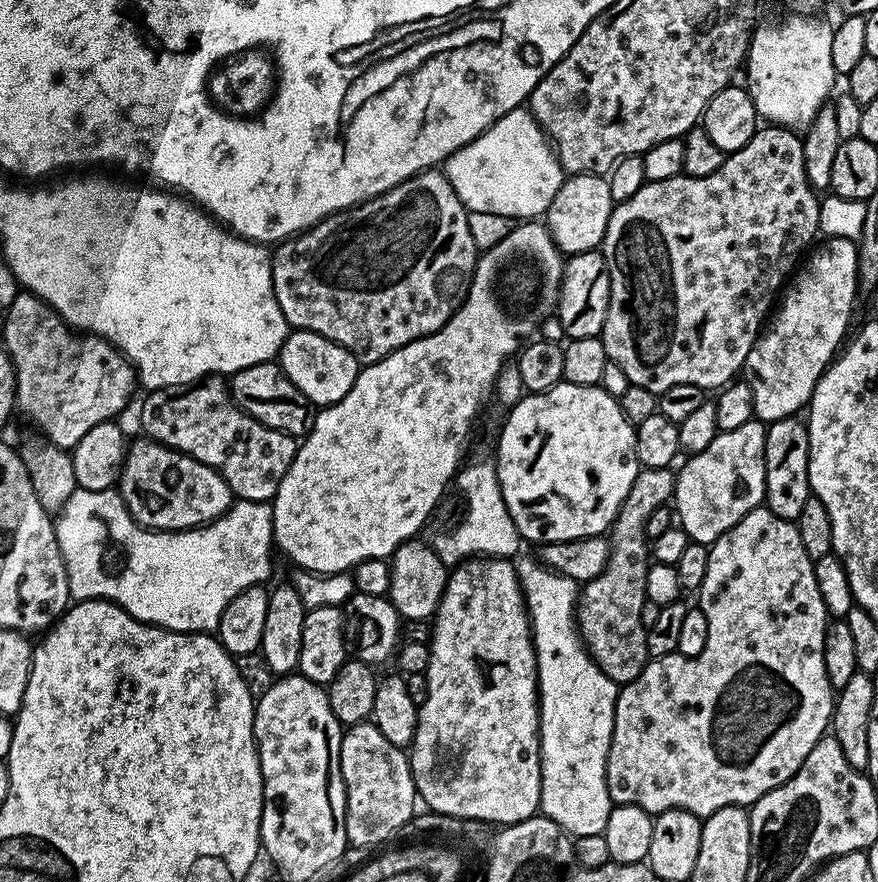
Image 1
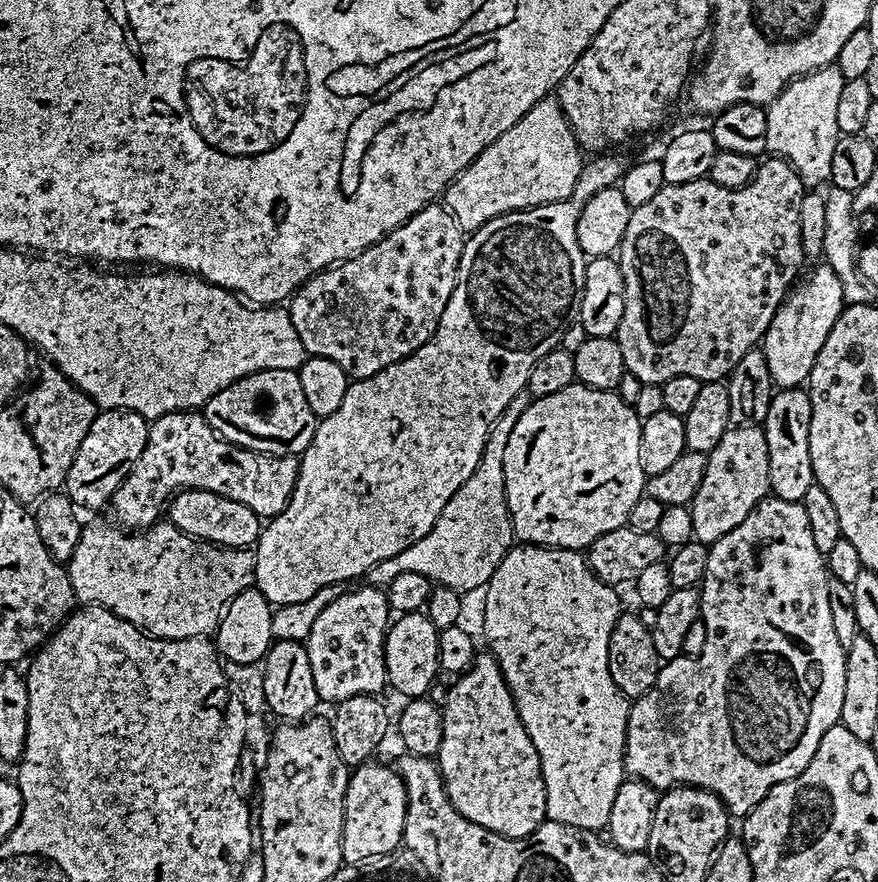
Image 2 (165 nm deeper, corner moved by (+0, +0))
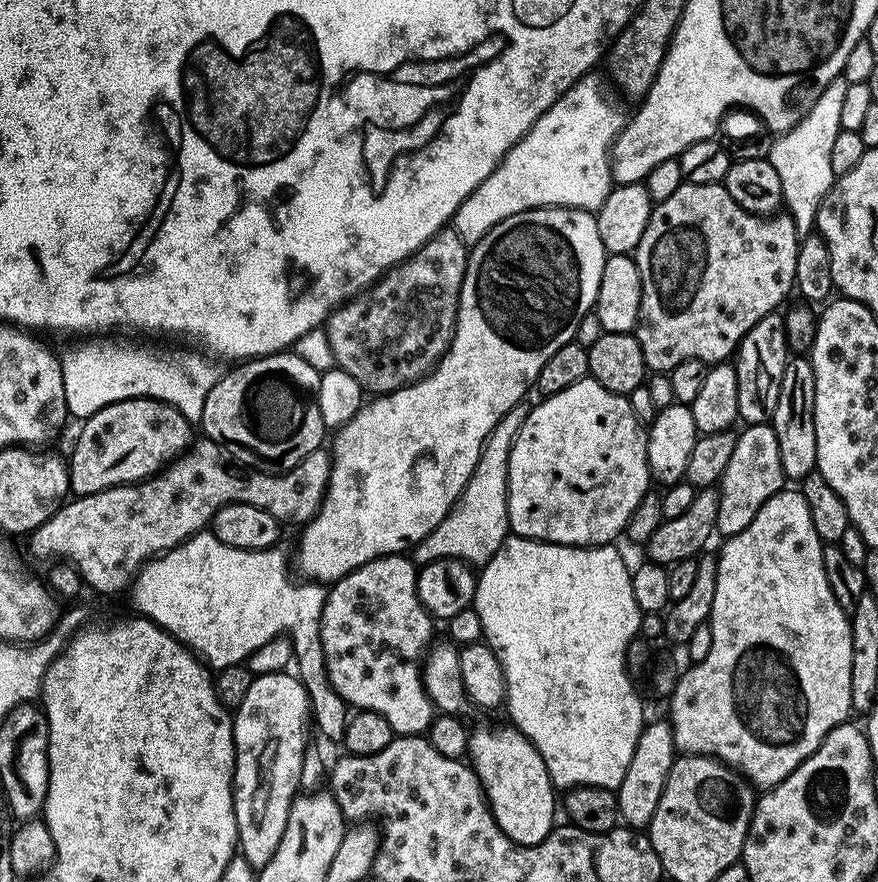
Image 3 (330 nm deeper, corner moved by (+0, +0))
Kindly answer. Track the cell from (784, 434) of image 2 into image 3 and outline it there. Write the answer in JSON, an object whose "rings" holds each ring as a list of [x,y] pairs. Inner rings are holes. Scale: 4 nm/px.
{"rings":[[[804,356],[789,359],[783,370],[782,390],[779,391],[778,404],[771,423],[778,438],[782,468],[789,481],[803,481],[804,477],[815,471],[817,454],[817,434],[814,432],[814,374],[811,361]]]}

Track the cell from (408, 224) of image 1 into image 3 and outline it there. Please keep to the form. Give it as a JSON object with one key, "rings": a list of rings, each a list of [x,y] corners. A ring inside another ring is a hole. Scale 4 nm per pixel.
{"rings":[[[445,226],[407,260],[389,268],[375,284],[341,304],[328,317],[326,331],[333,361],[354,377],[365,393],[396,392],[414,384],[447,352],[452,345],[452,333],[456,330],[456,311],[460,305],[469,251],[469,245],[456,233],[455,227]]]}

